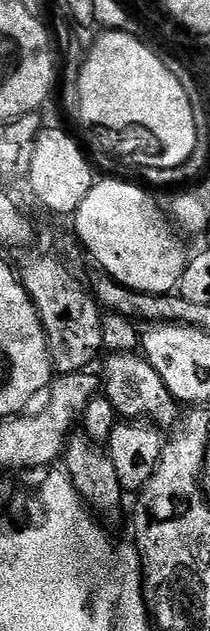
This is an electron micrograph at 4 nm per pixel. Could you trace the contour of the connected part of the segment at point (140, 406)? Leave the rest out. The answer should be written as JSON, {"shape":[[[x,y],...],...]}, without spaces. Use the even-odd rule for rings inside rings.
{"shape":[[[139,352],[108,353],[103,361],[102,393],[103,396],[108,396],[105,397],[107,404],[112,405],[121,418],[132,423],[145,421],[157,427],[172,427],[181,420],[181,406],[176,398],[170,395],[166,383],[162,383],[162,375],[154,371],[147,357]]]}

